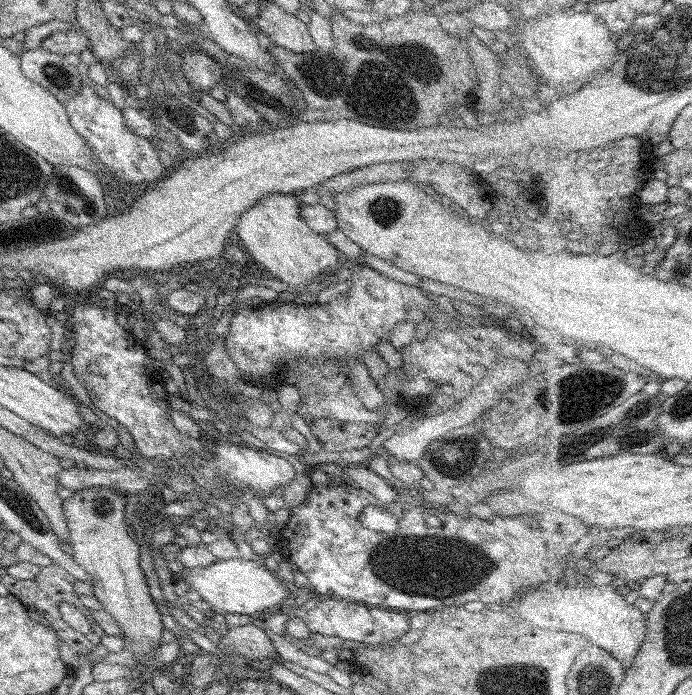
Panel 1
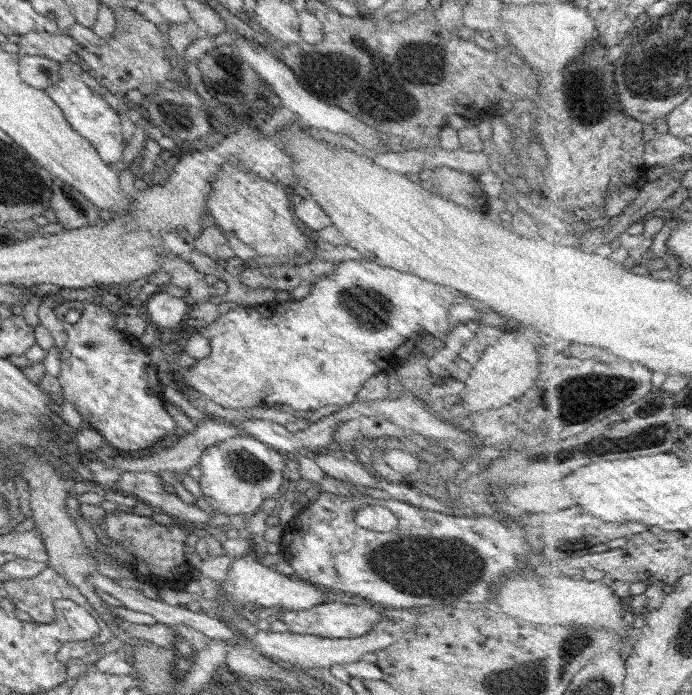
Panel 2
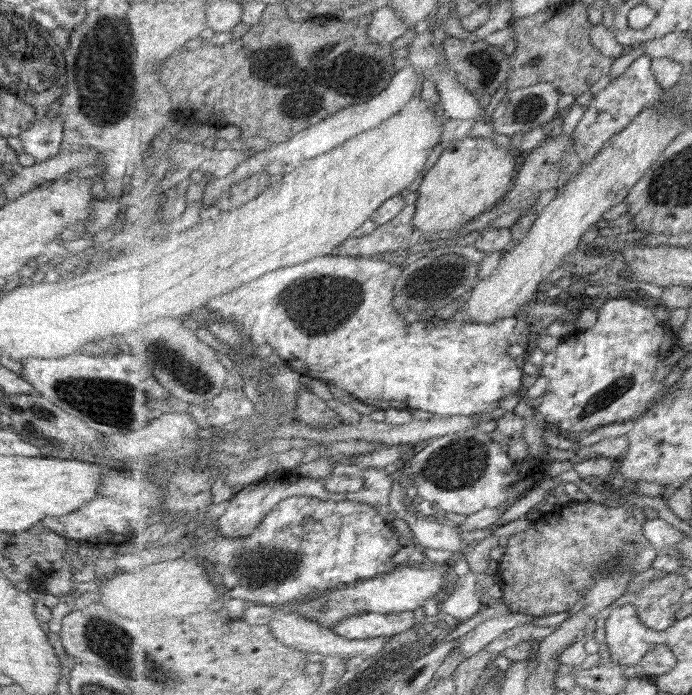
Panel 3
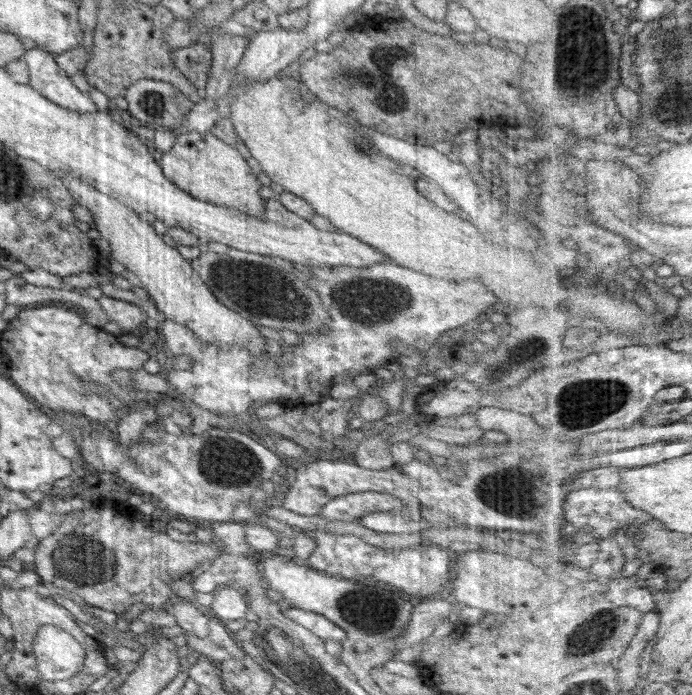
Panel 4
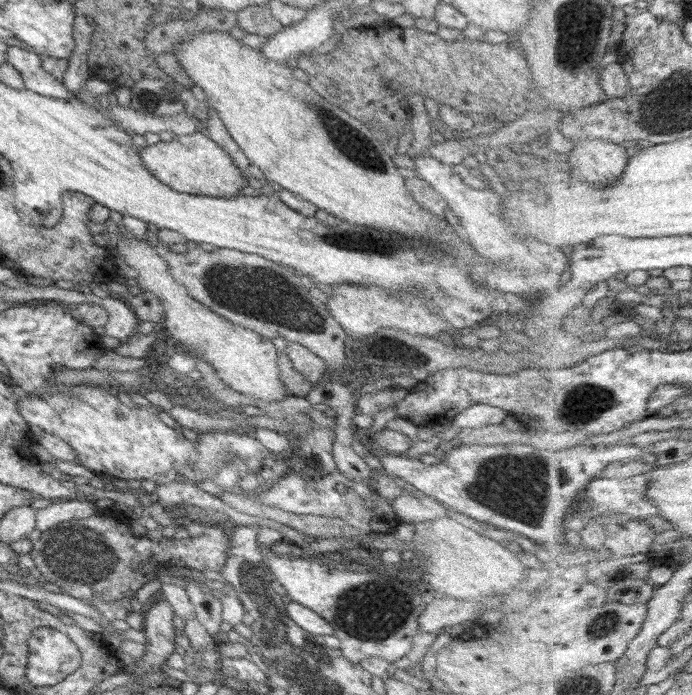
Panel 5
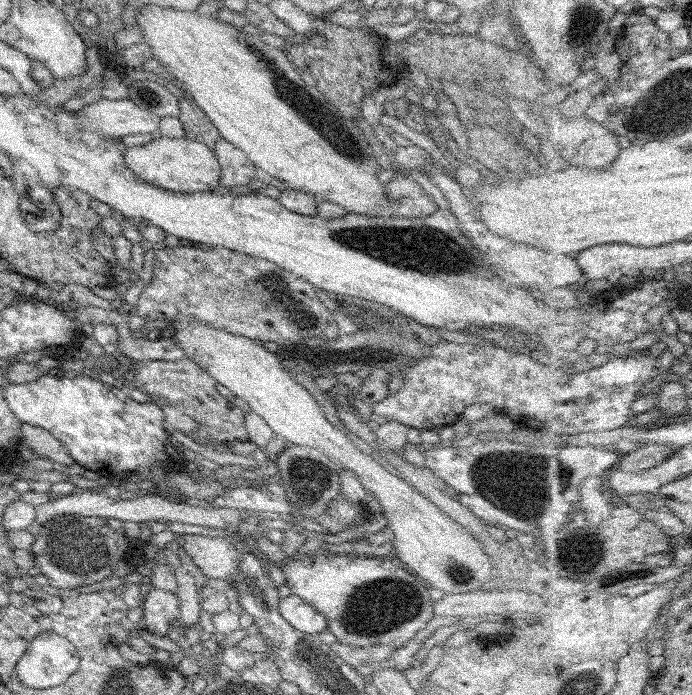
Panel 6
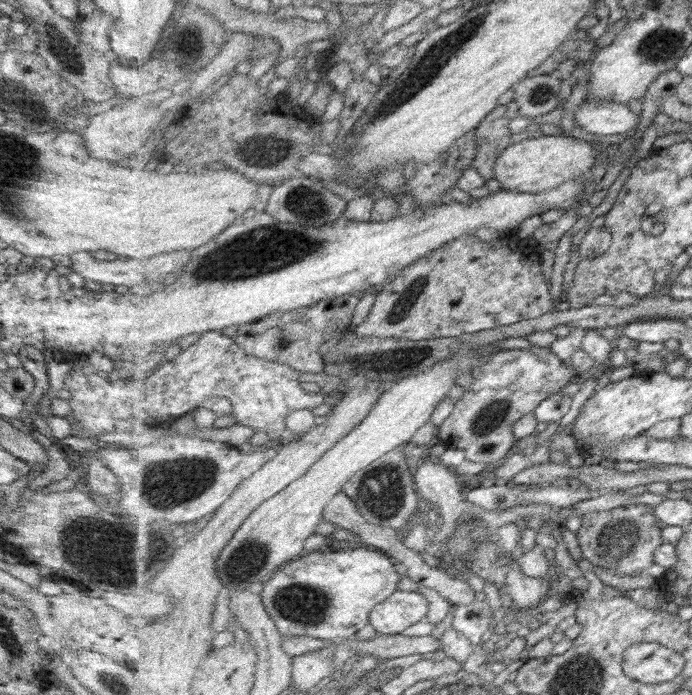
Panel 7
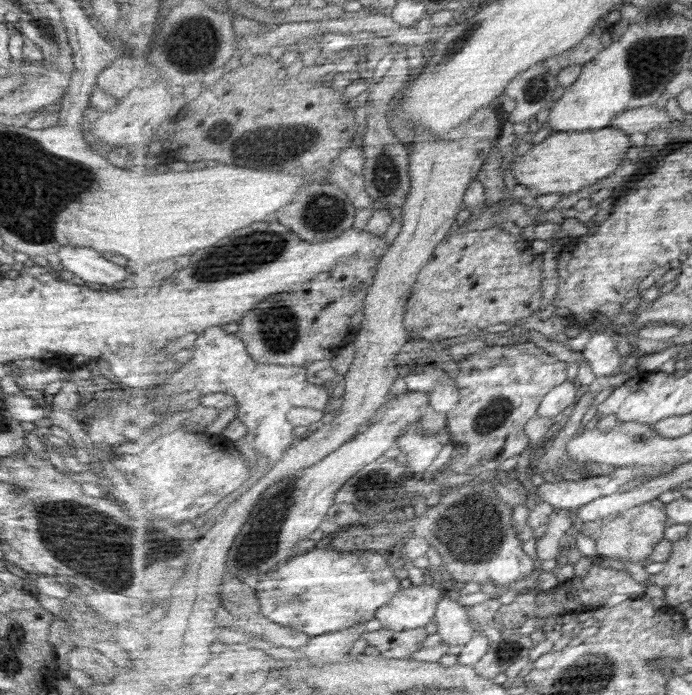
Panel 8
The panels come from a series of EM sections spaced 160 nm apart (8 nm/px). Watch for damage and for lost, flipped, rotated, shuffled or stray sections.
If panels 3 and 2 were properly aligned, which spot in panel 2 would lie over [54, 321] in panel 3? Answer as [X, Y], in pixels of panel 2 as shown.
[637, 321]

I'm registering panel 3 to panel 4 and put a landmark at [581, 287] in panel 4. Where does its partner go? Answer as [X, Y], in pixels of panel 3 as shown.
[110, 287]

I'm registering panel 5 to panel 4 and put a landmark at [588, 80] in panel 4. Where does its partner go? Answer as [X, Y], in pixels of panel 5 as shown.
[588, 80]

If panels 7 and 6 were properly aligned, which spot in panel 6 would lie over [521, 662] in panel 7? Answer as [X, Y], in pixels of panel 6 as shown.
[170, 662]

